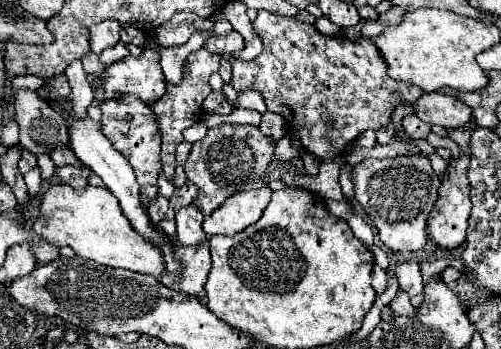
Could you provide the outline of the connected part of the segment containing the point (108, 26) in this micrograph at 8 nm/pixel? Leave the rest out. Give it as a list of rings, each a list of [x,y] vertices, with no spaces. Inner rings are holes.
[[[103,20],[101,24],[91,26],[91,50],[95,54],[101,54],[105,48],[115,46],[119,42],[119,22],[115,20]]]

